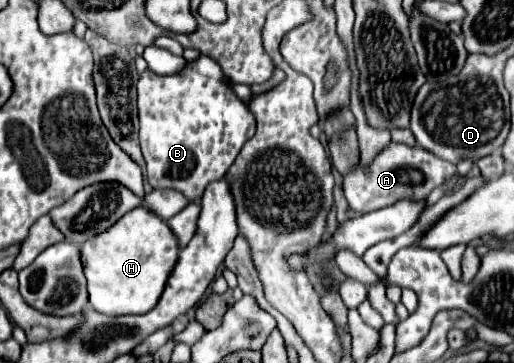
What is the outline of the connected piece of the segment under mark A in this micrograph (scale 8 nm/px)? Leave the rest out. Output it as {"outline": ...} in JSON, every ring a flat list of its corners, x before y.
{"outline":[[390,142,386,148,382,148,370,164,358,162,356,168,344,174,342,190,352,210,356,212,372,212,384,206,390,206,398,202,400,198,414,198,414,184,416,184,416,200,422,200,428,196,436,186,440,186,446,178,456,174,456,166,440,160,438,156,426,152,420,146,406,146,400,142]]}

